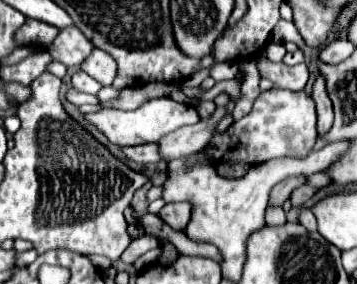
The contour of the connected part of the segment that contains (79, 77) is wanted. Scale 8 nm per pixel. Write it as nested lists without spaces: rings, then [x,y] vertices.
[[[75,71],[71,75],[71,81],[73,81],[73,87],[79,89],[79,91],[83,91],[83,93],[93,93],[95,95],[101,89],[101,85],[93,77],[89,77],[87,73],[83,73],[83,71]]]

